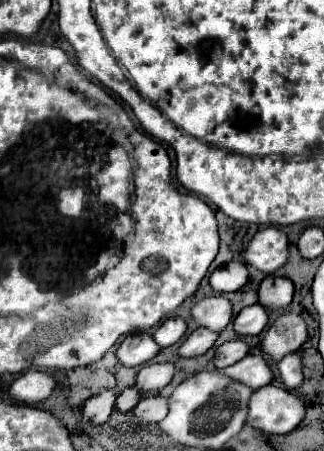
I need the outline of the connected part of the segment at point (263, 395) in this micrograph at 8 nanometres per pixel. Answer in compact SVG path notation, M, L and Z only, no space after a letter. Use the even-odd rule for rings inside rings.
M264 385L256 389L248 405L248 423L260 431L284 435L296 429L306 415L306 403L288 389Z

